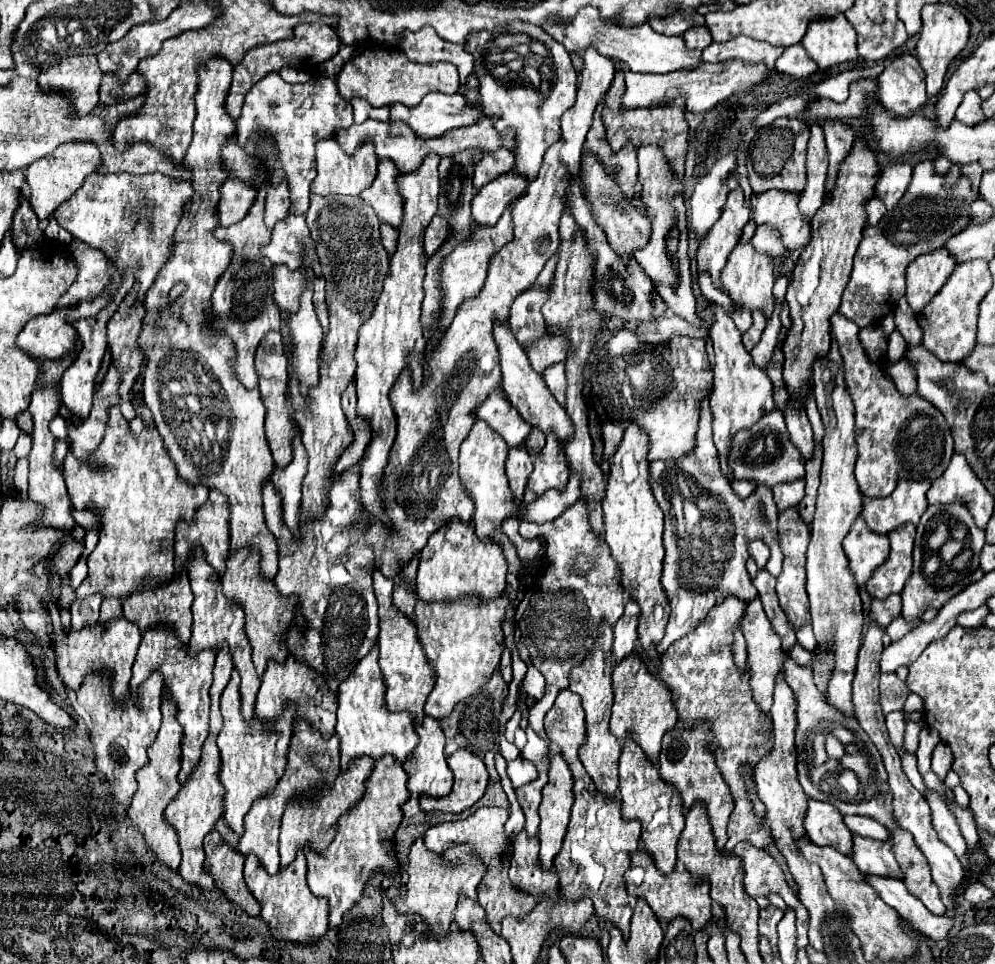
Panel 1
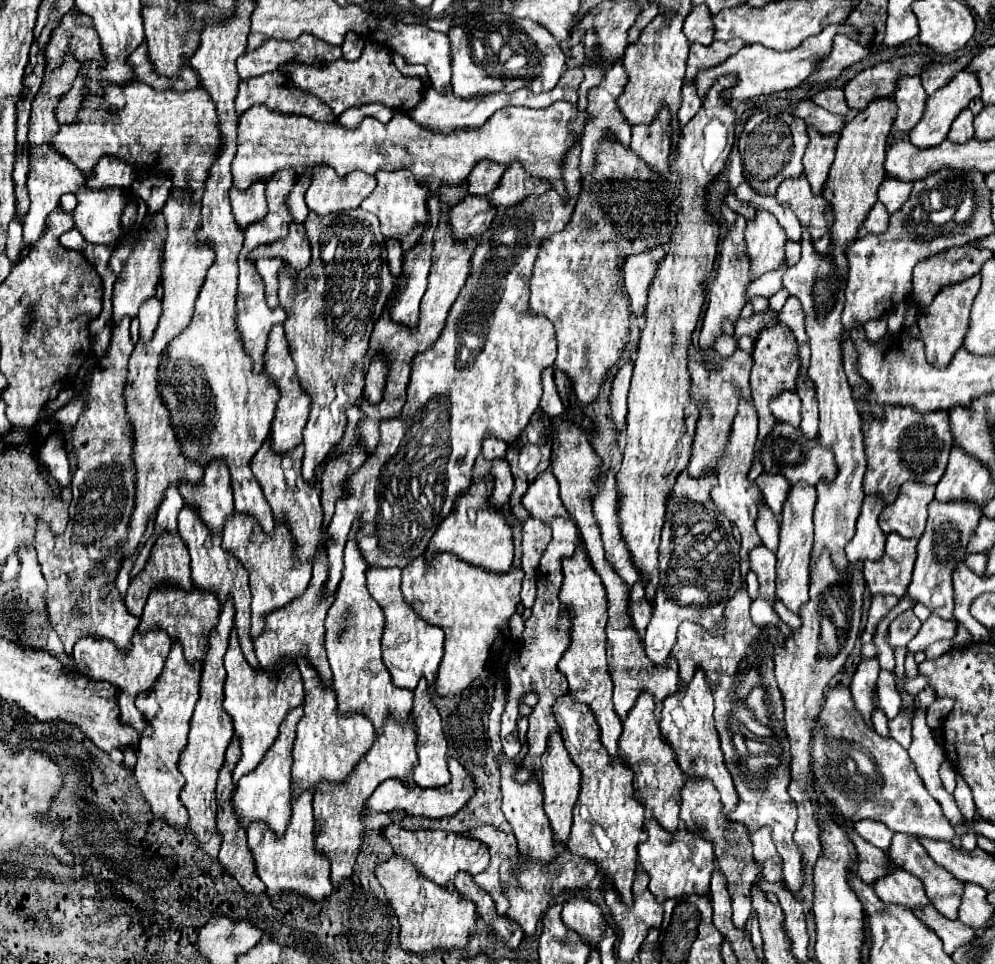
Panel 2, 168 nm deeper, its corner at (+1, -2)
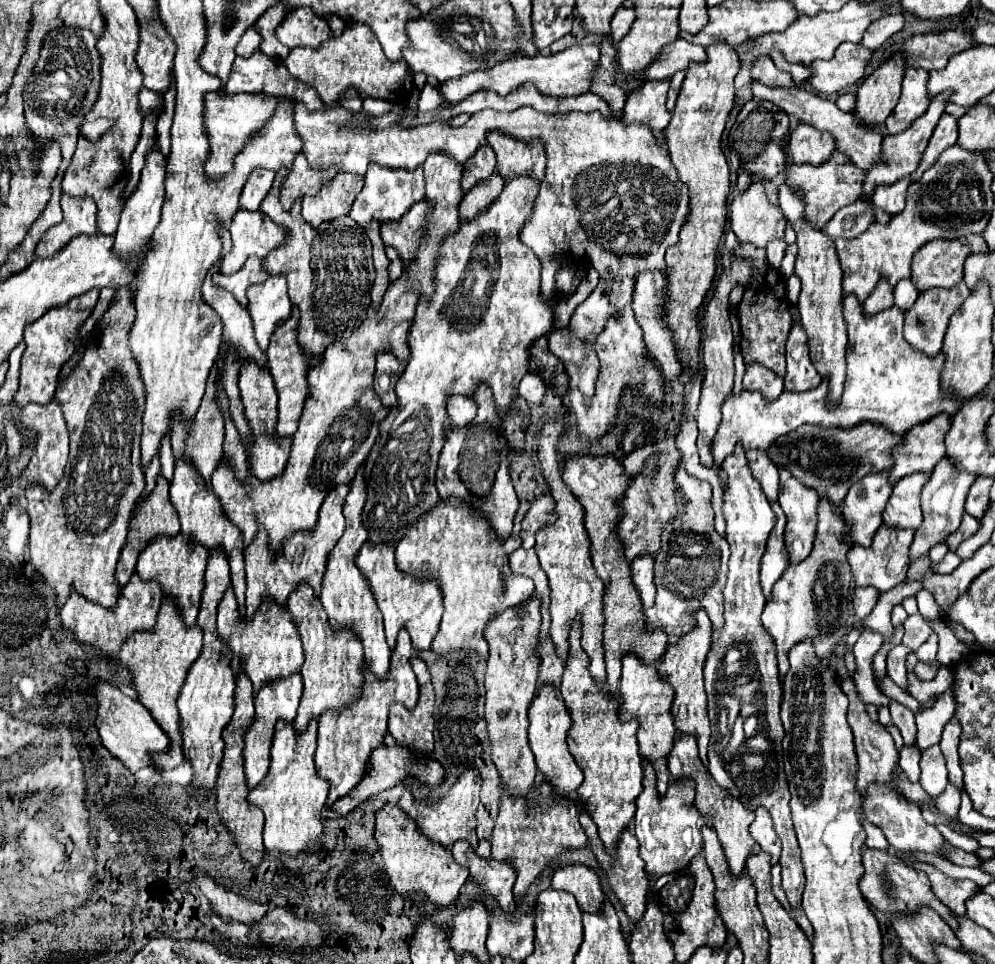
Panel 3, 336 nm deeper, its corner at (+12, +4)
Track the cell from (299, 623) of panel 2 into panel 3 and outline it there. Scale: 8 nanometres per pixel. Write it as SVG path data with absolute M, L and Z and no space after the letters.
M349 482L343 486L333 488L327 496L325 502L321 504L319 510L319 522L313 528L313 534L293 534L285 544L283 544L283 552L281 554L273 554L267 548L267 534L265 530L261 530L257 534L257 538L253 540L253 544L245 550L245 574L247 574L247 620L251 620L259 606L265 602L265 598L271 598L273 604L285 608L287 606L287 598L293 590L297 590L297 586L307 584L313 588L315 596L319 596L321 592L321 582L323 582L323 574L325 574L325 562L329 560L329 554L333 550L333 546L337 544L337 540L343 536L345 530L345 518L341 514L343 504L345 504L345 496L349 492Z

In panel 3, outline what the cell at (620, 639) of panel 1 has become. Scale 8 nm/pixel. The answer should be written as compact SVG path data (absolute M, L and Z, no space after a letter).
M641 556L631 562L631 580L641 596L643 610L651 608L655 602L655 584L653 584L653 558Z

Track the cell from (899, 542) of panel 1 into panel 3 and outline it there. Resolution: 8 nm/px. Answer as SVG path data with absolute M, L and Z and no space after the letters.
M881 526L869 548L853 544L851 550L847 552L847 562L851 566L855 584L857 586L873 586L879 592L891 590L893 586L901 584L905 580L907 570L909 570L909 554L907 552L909 552L909 546L913 542L913 532L915 530L899 530L899 528Z

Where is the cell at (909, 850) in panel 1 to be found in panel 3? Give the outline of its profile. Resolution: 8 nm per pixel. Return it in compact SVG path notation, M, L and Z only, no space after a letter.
M909 862L909 864L927 874L933 894L941 902L945 902L945 906L949 906L949 910L953 910L953 914L957 914L957 916L965 914L965 900L979 890L977 884L973 884L971 880L953 880L927 862Z

